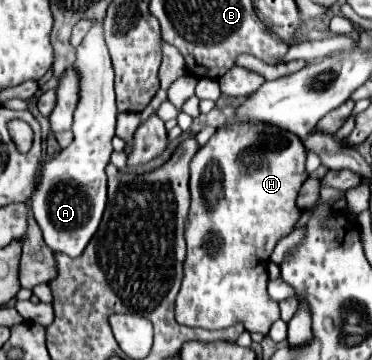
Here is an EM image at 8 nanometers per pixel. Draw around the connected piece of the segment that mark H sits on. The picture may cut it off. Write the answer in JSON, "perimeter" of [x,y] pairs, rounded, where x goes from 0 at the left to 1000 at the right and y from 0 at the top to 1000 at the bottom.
{"perimeter":[[[626,339],[616,350],[594,350],[567,389],[535,411],[508,461],[513,572],[497,611],[503,711],[492,733],[497,767],[470,850],[481,900],[583,917],[653,894],[669,922],[723,922],[728,900],[750,883],[750,844],[718,817],[723,767],[712,733],[723,728],[745,672],[788,644],[798,611],[809,606],[809,583],[793,556],[815,500],[825,494],[820,433],[815,394],[798,378],[702,339]]]}

